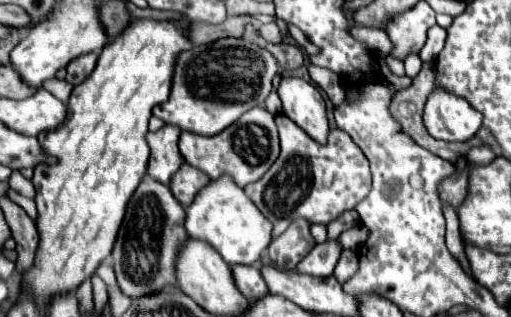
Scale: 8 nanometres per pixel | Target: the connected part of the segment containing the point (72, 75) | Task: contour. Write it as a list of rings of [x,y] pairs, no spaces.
[[[87,53],[87,55],[81,55],[77,59],[73,59],[69,65],[67,65],[67,81],[71,85],[79,85],[83,83],[89,73],[95,69],[95,63],[97,63],[97,53]]]

